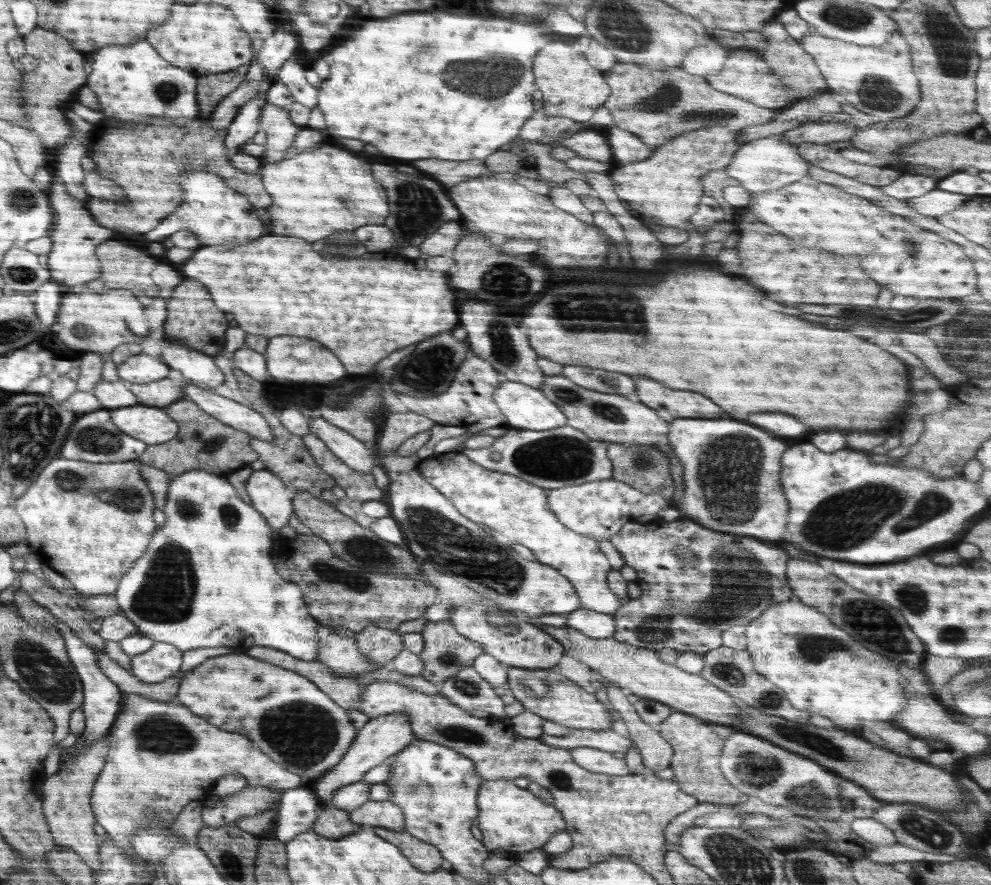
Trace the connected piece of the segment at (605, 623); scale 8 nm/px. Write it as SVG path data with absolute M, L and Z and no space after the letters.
M580 608L566 614L565 626L575 628L588 638L604 639L614 634L616 625L613 615Z

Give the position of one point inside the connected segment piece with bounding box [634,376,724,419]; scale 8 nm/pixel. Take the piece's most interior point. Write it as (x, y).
(678, 404)

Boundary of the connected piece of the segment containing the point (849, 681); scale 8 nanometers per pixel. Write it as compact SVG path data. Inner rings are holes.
M787 601L787 602L784 602L784 603L780 603L780 604L774 604L774 605L772 605L772 606L769 606L769 607L768 607L768 608L767 608L767 609L764 609L764 612L763 612L763 613L762 613L762 614L761 614L761 615L760 615L760 616L757 616L757 617L756 617L756 618L755 618L755 619L754 619L754 620L752 620L752 622L750 622L750 623L748 623L748 624L747 624L747 625L746 625L746 626L745 626L745 637L746 637L746 640L747 640L747 651L748 651L748 652L749 652L749 653L750 653L750 656L751 656L751 661L752 661L752 662L753 662L753 667L754 667L754 670L755 670L755 671L756 671L756 672L757 672L757 673L758 673L758 674L761 674L761 675L764 675L764 676L765 676L765 677L766 677L766 678L767 678L767 679L768 679L768 680L769 680L769 681L770 681L770 682L772 682L772 684L775 684L775 685L776 685L776 686L777 686L777 687L778 687L778 688L780 688L780 690L783 690L783 691L784 691L784 692L786 692L786 696L788 696L788 700L790 700L790 704L792 704L792 706L794 706L794 708L800 708L800 710L806 710L806 712L810 712L810 714L820 714L820 716L826 716L826 718L830 718L830 720L832 720L832 722L833 722L833 723L834 723L834 724L835 724L835 726L836 726L836 727L839 727L839 728L840 728L840 729L845 729L845 730L850 730L850 728L858 728L858 726L862 726L862 728L864 728L864 726L865 726L865 724L866 724L866 723L868 723L868 722L872 722L872 721L874 721L874 720L876 720L876 721L886 721L886 722L889 722L889 721L890 721L890 720L892 720L892 719L895 719L895 718L896 718L896 717L897 717L897 716L898 716L898 713L899 713L899 712L900 712L900 711L901 711L901 710L903 710L903 708L905 708L905 706L906 706L906 705L907 705L907 694L906 694L906 693L905 693L905 690L907 690L907 689L909 689L909 687L910 687L910 686L909 686L909 685L908 685L908 684L907 684L907 683L906 683L906 681L905 681L905 679L904 679L904 678L903 678L903 677L902 677L902 673L901 673L901 672L899 672L899 671L898 671L898 666L896 666L896 663L899 663L899 662L894 662L894 663L895 663L895 665L892 665L892 663L893 663L893 662L890 662L890 658L888 658L888 656L884 656L884 654L876 654L876 652L872 652L872 650L868 650L868 648L864 648L864 646L860 646L860 644L858 644L858 642L856 642L856 640L852 640L852 636L848 636L848 634L846 634L846 632L844 632L844 630L842 630L842 629L841 629L841 628L840 628L840 627L837 627L837 626L836 626L836 625L835 625L835 624L834 624L834 623L833 623L833 622L832 622L832 621L831 621L831 620L830 620L830 619L829 619L829 617L827 617L827 616L826 616L826 615L825 615L825 614L822 614L822 613L821 613L821 612L820 612L820 611L819 611L819 610L818 610L818 609L815 609L815 608L814 608L814 607L811 607L811 606L806 606L806 604L803 604L803 603L802 603L802 602L799 602L799 601Z

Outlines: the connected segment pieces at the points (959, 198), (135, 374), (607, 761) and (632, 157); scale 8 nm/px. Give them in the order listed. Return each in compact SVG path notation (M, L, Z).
M932 190L920 198L912 198L908 204L918 210L918 214L924 214L924 216L942 216L942 214L948 214L952 210L956 210L956 206L960 206L968 196L964 194L956 194L956 192L946 192L946 190Z
M144 353L128 358L124 364L118 366L118 376L122 380L136 382L136 384L162 380L162 378L168 378L168 374L170 374L170 368L167 364L162 364L160 360Z
M573 748L569 749L571 759L590 772L599 772L612 776L626 776L631 773L628 765L621 755L598 750L598 748Z
M614 127L609 131L609 145L614 150L614 158L618 162L636 162L636 160L644 160L650 156L656 146L648 146L644 144L639 136Z

